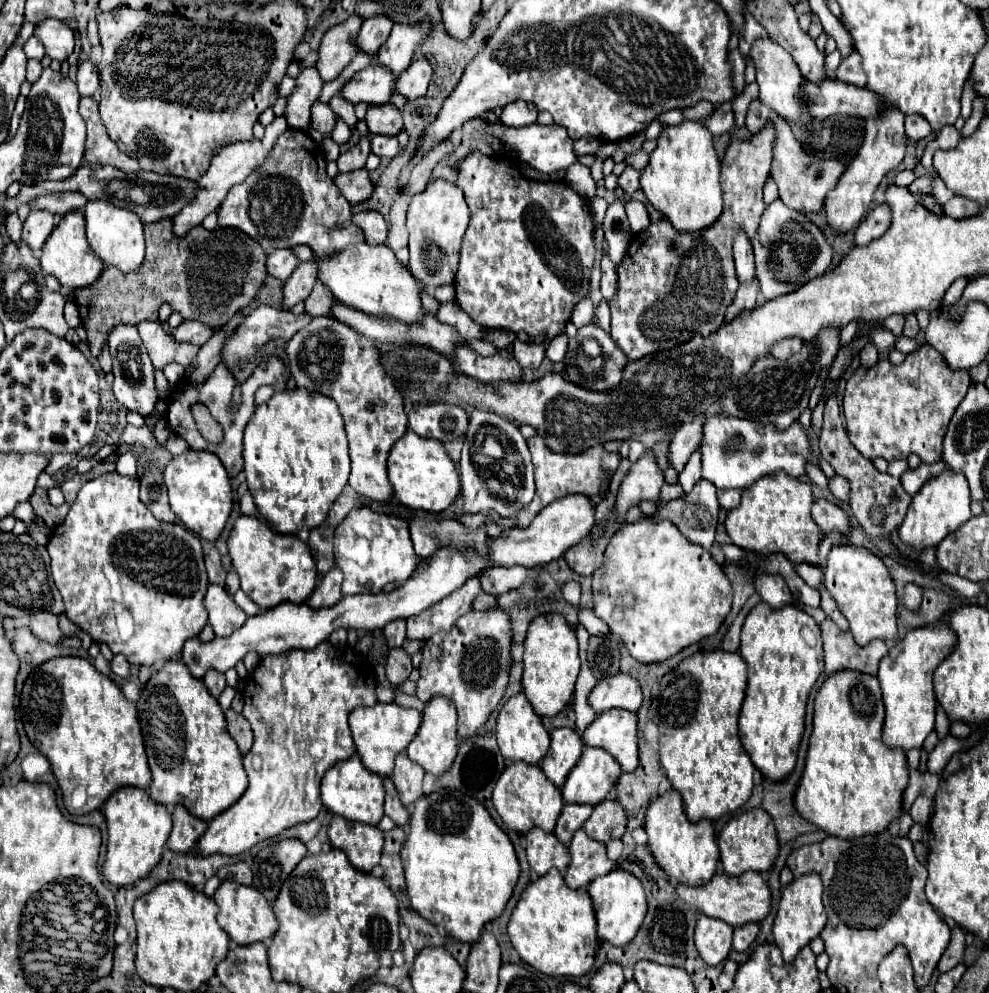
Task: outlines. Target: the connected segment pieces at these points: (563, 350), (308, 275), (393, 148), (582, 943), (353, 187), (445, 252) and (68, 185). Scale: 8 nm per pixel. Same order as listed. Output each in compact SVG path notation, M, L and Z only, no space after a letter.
M560 332L558 336L554 336L548 346L546 346L546 358L550 358L552 362L560 362L567 353L568 336L564 332Z
M312 258L308 262L300 262L294 274L284 284L284 308L292 308L294 304L308 298L312 286L318 280L318 260Z
M378 134L378 136L372 136L370 142L372 142L372 152L376 156L380 156L382 160L390 160L400 152L396 136L380 136Z
M554 868L530 882L508 920L508 936L524 962L548 976L586 974L598 950L596 920L588 890L566 888L562 874Z
M354 170L350 174L336 174L334 184L338 186L338 190L342 192L342 196L350 202L350 204L358 204L362 200L366 200L372 194L372 182L368 178L368 172L362 170Z
M434 180L426 186L424 192L412 196L412 202L408 206L408 220L406 220L410 234L408 268L426 288L438 288L442 284L454 282L458 270L458 258L460 258L460 244L468 228L468 220L470 220L470 210L464 202L464 194L452 182Z
M84 164L80 166L74 176L64 182L56 182L56 192L60 190L74 190L84 194L88 200L104 200L116 204L118 208L128 208L140 216L144 224L158 222L164 218L176 216L186 204L192 204L198 192L198 184L188 178L170 176L170 174L156 174L156 172L122 172L114 166L94 166Z

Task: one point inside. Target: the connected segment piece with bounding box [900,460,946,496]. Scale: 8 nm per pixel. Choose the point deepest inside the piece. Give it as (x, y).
(913, 480)

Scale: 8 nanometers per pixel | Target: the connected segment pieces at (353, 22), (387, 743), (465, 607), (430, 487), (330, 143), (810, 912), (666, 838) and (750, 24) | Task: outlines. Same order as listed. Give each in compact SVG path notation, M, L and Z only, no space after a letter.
M350 16L350 20L330 28L322 38L316 68L320 70L324 82L336 80L340 72L350 64L350 60L358 56L358 48L354 48L354 36L358 36L362 22L364 18Z
M376 702L370 708L356 708L354 712L350 712L348 722L350 722L352 738L354 738L354 744L356 744L356 752L362 758L364 766L374 774L388 776L394 768L396 754L406 750L406 746L410 744L410 740L418 732L422 718L420 718L418 710L402 708L394 702L390 702L390 704Z
M480 574L470 576L466 584L462 584L458 590L454 590L450 596L444 596L434 606L422 610L420 614L414 614L408 618L408 640L428 640L430 636L438 632L450 632L450 628L456 624L460 616L466 612L472 612L472 604L478 594L482 594Z
M406 432L390 450L388 456L388 476L394 488L394 496L416 510L442 512L446 510L460 492L460 478L456 474L454 462L446 454L442 442L420 438L416 432Z
M331 137L323 140L322 147L327 161L337 160L340 155L339 145Z
M818 874L810 876L800 876L794 878L790 884L784 886L778 902L778 912L774 918L774 942L782 950L782 958L786 962L792 962L794 956L798 954L800 948L804 948L812 938L818 936L818 932L826 924L826 910L822 904L822 878Z
M670 790L664 796L658 796L650 802L644 820L644 830L648 834L648 846L652 850L654 860L670 874L672 880L688 886L702 886L716 874L716 862L720 854L714 830L708 820L692 824L686 818L682 796L678 796L676 790Z
M746 12L746 16L748 16L748 18L746 18L746 28L740 32L740 52L742 52L744 58L750 54L752 44L754 44L758 38L766 36L766 30L760 28L760 24L754 20L754 16L750 16L748 12Z

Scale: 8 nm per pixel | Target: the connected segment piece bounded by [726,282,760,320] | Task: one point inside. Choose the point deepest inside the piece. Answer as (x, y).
(747, 297)

